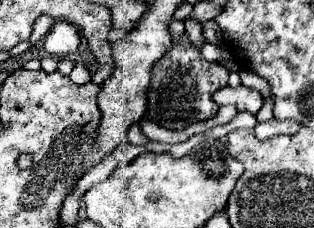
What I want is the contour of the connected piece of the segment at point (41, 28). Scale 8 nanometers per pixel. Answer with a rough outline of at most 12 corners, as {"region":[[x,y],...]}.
{"region":[[38,18],[34,22],[30,44],[46,38],[48,30],[52,28],[54,20]]}

